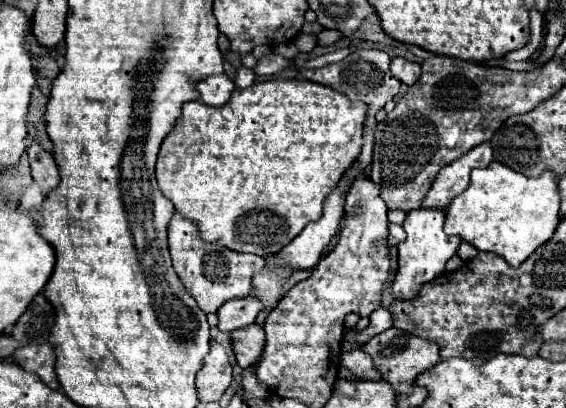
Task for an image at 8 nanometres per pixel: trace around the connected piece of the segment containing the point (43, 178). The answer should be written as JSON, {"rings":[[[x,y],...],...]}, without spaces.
{"rings":[[[31,143],[27,147],[27,153],[29,153],[31,173],[33,173],[35,183],[41,187],[45,195],[49,195],[59,185],[59,171],[57,171],[55,159],[47,151],[43,151],[37,143]]]}

